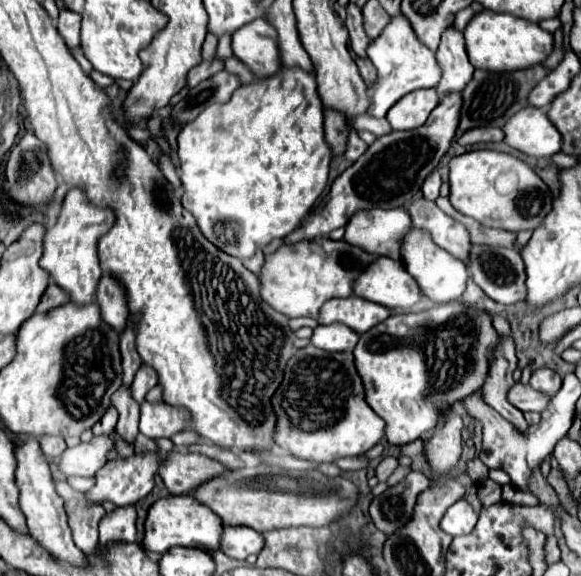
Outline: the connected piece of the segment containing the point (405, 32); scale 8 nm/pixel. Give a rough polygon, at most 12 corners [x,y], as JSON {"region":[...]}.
{"region":[[396,16],[368,46],[368,114],[440,80],[434,52]]}

